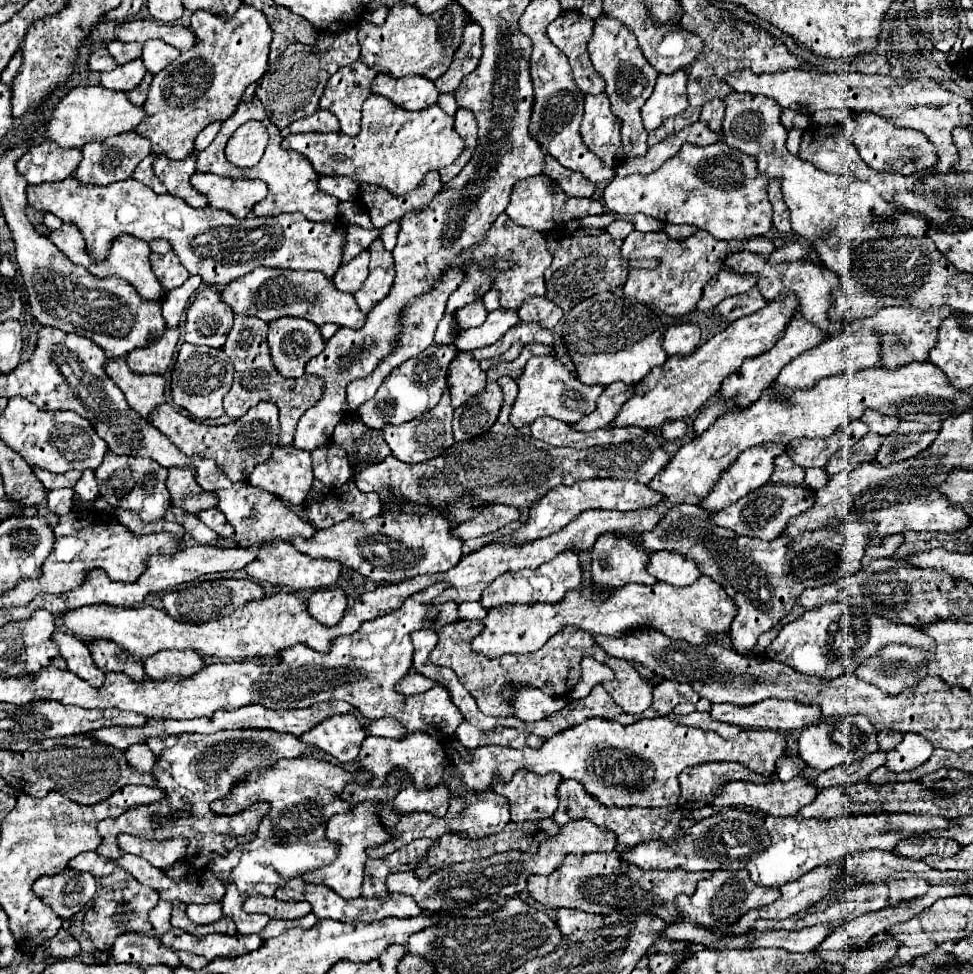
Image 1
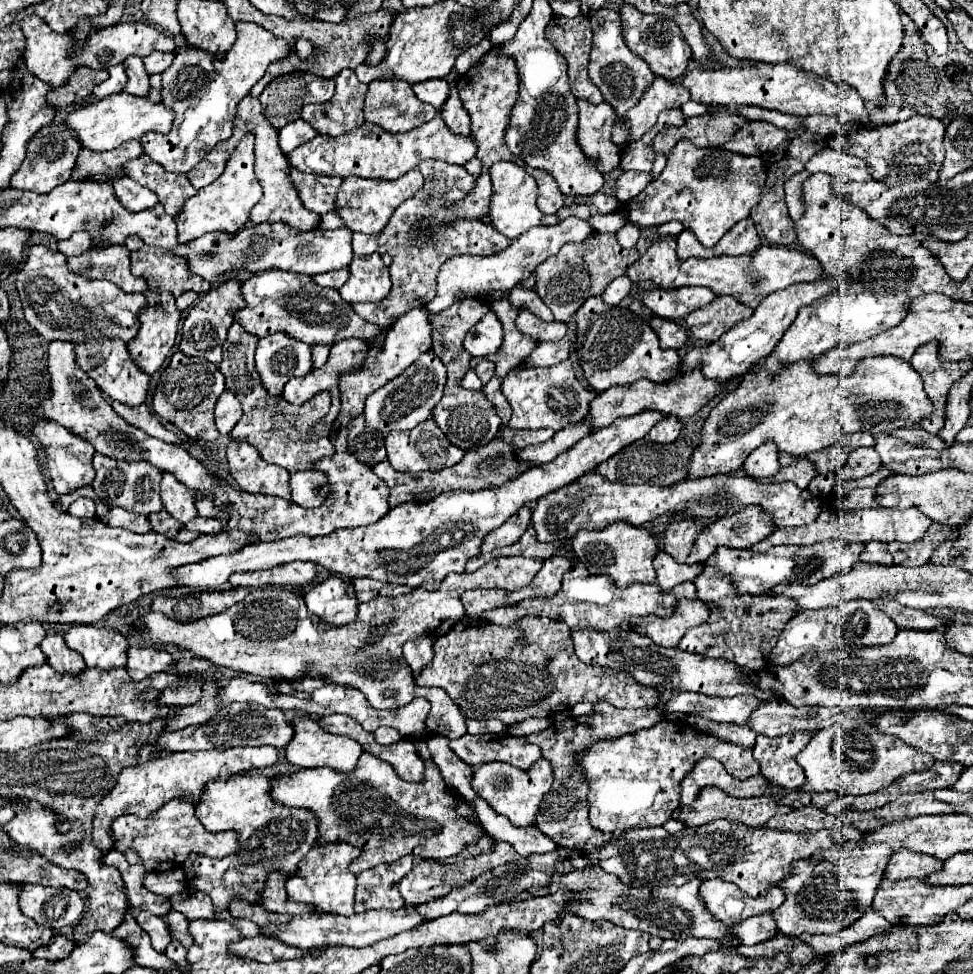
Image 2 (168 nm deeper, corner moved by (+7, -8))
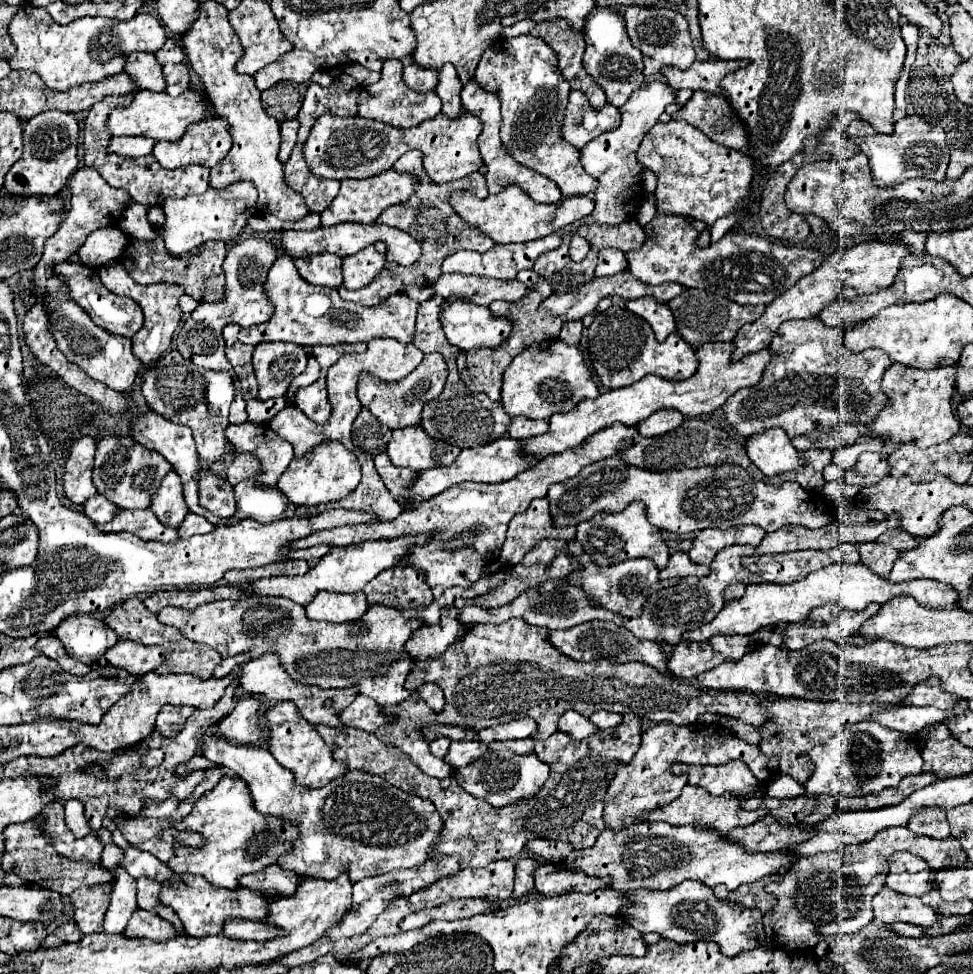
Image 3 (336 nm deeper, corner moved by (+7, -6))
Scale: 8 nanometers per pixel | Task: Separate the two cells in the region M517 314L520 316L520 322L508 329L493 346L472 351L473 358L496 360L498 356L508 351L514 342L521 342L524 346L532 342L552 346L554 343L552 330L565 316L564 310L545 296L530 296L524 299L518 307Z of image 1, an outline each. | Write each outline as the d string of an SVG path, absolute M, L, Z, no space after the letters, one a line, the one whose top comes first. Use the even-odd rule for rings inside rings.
M545 296L524 299L517 314L521 321L541 323L548 330L554 330L554 326L565 316L564 310Z
M521 321L516 323L514 327L508 329L503 337L493 346L475 349L472 351L473 358L477 360L491 359L496 360L505 351L510 349L514 342L521 342L525 345L527 343L542 343L551 345L554 343L554 335L552 330L542 327L541 323Z

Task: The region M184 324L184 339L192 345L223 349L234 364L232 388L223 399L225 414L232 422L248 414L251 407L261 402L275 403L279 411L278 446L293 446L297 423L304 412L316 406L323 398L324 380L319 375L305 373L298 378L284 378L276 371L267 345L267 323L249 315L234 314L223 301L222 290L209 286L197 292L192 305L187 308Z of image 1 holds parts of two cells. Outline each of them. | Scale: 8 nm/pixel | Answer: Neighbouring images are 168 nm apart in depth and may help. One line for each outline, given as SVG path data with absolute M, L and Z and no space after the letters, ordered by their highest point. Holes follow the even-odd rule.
M214 286L204 287L187 308L184 339L192 345L221 349L234 319L234 311L223 301L222 290Z
M235 314L232 329L222 346L224 353L232 358L234 364L232 388L223 399L223 407L225 414L235 422L248 414L251 407L261 402L275 403L279 411L278 446L293 446L299 419L307 409L316 406L323 398L325 383L319 375L309 373L298 378L282 377L272 364L270 348L267 345L267 329L267 323L257 317Z

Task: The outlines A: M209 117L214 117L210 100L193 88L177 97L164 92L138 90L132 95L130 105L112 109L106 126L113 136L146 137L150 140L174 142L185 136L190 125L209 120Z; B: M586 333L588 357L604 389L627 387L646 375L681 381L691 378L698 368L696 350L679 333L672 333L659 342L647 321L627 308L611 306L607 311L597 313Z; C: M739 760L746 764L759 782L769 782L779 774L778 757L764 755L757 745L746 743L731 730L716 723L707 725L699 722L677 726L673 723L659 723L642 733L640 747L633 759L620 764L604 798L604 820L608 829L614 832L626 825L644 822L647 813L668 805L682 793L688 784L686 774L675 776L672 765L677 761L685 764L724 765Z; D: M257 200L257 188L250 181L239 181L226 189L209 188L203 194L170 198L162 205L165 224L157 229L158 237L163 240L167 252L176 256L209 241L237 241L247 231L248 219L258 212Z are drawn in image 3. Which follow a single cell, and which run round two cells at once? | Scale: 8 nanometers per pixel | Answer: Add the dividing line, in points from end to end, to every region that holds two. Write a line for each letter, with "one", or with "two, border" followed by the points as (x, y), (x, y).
A: one
B: one
C: one
D: one

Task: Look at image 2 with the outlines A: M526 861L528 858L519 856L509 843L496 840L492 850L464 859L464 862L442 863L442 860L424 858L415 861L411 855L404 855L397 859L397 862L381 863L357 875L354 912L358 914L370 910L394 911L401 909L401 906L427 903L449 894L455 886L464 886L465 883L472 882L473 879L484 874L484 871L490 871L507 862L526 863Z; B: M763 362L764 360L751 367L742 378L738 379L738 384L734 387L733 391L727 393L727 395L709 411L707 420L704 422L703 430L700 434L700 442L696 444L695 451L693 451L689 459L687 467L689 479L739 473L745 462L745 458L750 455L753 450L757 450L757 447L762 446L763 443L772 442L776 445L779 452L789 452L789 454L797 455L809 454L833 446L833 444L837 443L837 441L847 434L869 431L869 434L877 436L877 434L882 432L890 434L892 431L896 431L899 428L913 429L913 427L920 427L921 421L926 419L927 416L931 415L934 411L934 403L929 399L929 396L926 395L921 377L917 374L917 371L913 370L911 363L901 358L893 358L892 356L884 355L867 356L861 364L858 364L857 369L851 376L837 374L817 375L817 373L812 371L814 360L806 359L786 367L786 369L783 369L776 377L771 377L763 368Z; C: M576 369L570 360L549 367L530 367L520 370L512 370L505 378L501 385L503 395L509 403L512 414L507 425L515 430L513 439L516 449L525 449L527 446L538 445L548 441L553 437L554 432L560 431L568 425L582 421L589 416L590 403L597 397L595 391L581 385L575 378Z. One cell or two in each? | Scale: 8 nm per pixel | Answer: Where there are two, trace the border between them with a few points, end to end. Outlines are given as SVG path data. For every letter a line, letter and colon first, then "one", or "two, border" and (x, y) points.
A: two, border (415, 861), (397, 884), (397, 888), (406, 905)
B: one
C: two, border (515, 431), (520, 428), (548, 427), (553, 432)

